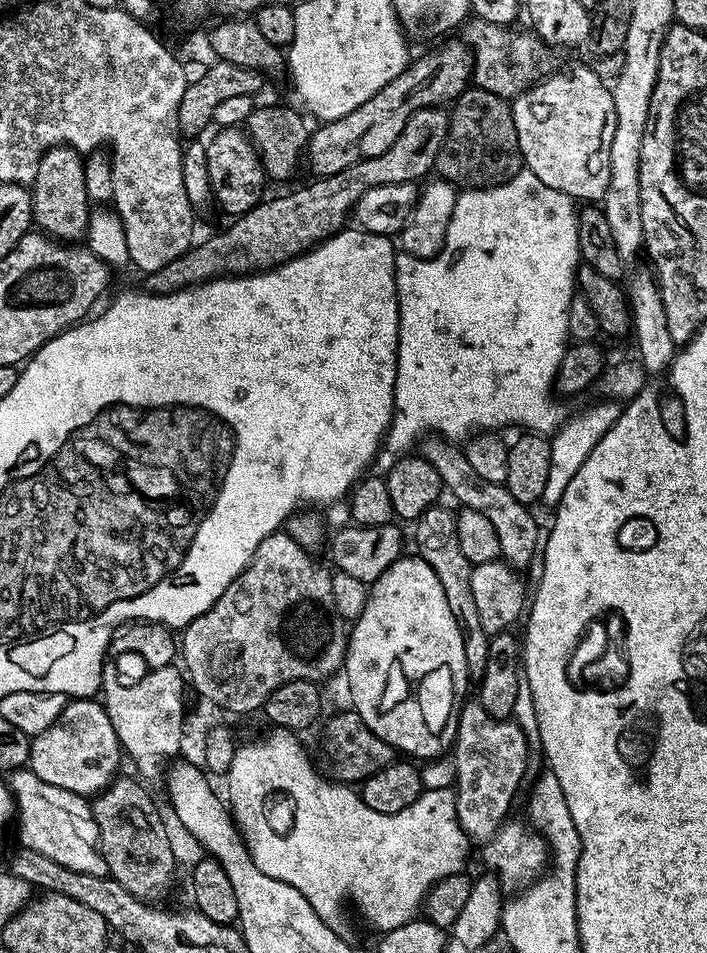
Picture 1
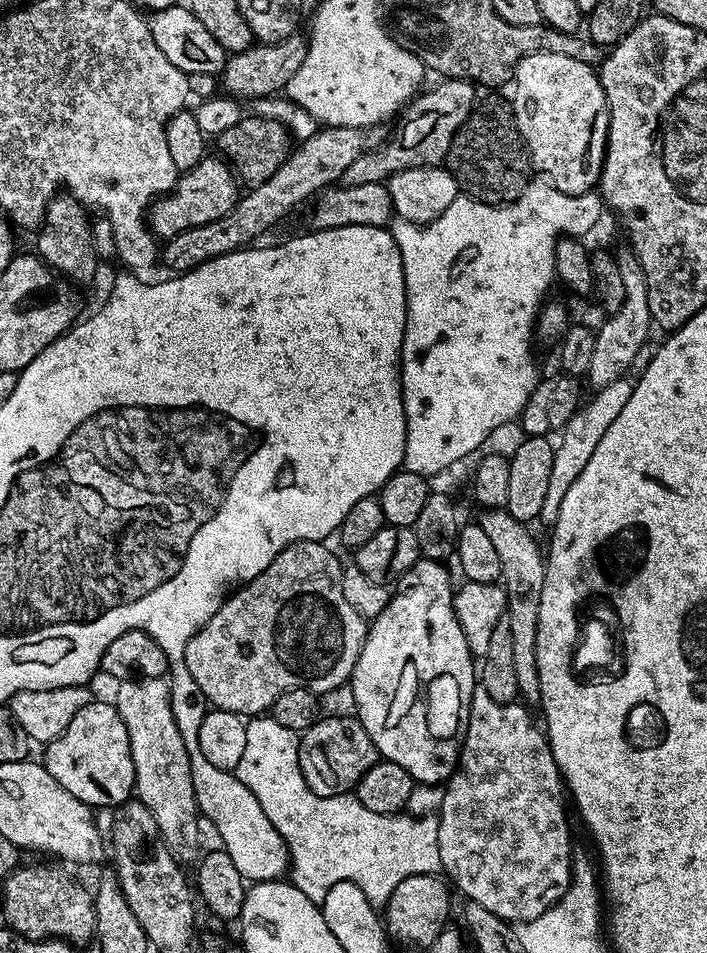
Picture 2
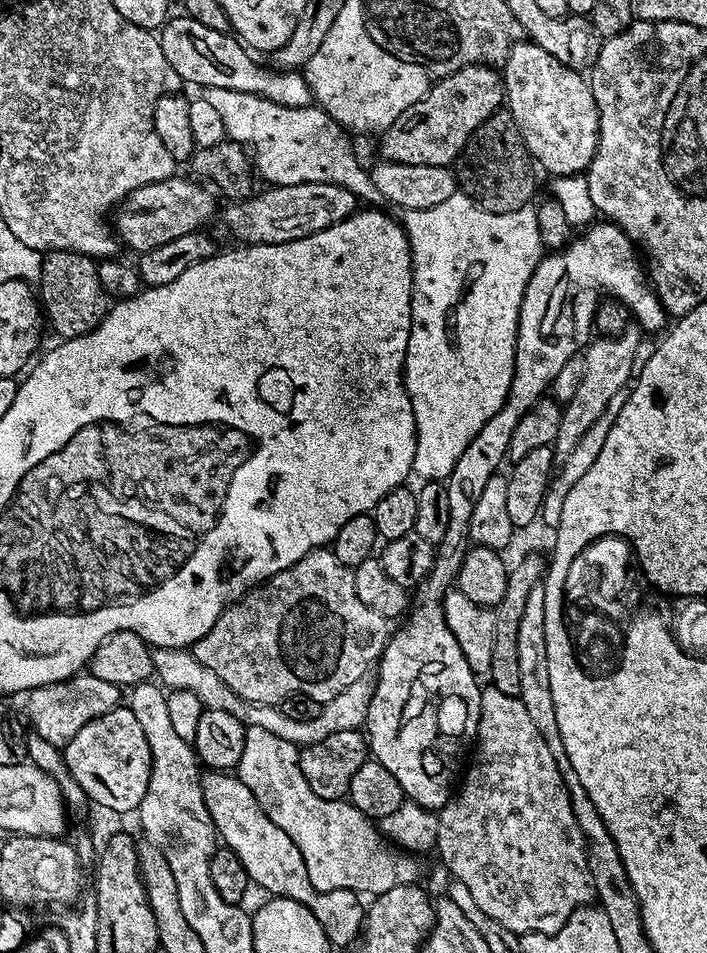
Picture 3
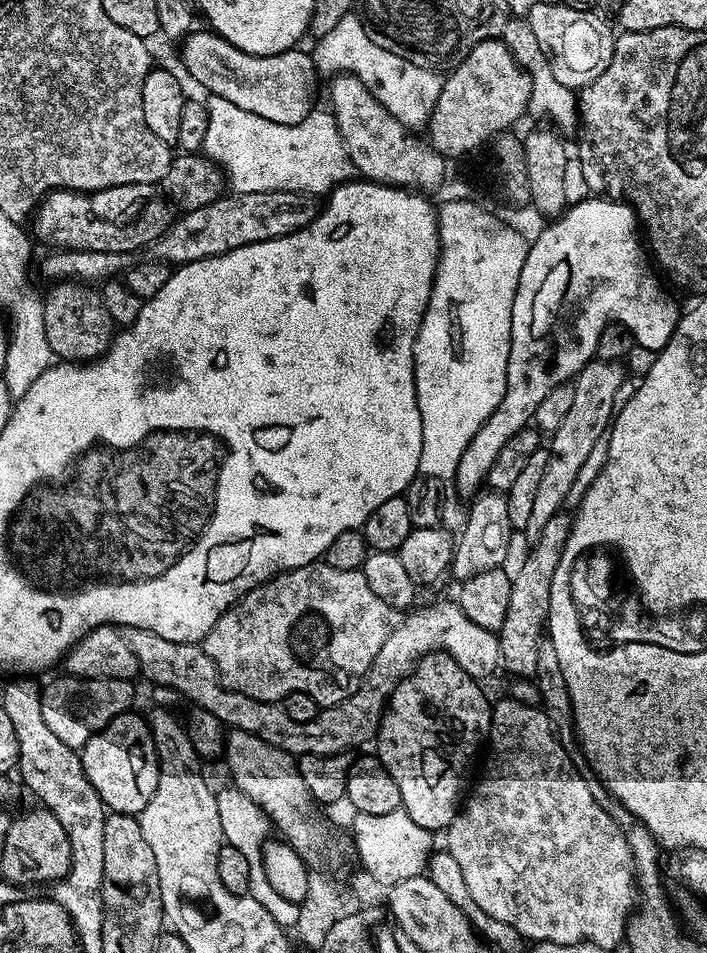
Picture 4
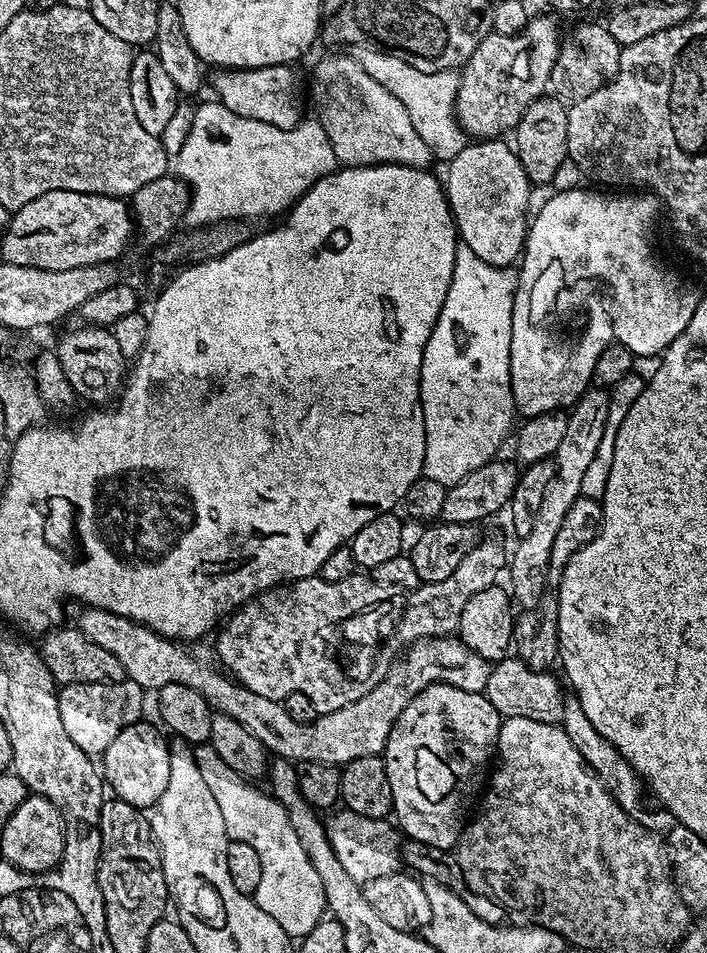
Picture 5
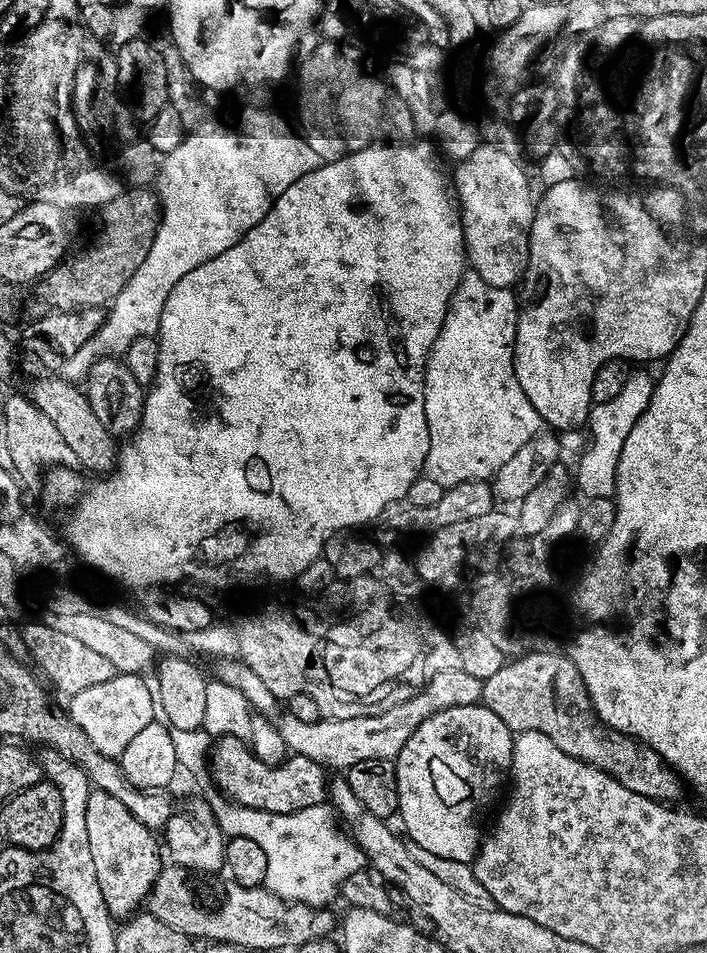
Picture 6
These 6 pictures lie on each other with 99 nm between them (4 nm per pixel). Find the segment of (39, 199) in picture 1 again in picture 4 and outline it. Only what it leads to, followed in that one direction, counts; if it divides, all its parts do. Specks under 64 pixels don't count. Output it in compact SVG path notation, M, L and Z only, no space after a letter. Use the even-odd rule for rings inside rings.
M53 283L48 296L43 297L42 322L46 326L46 342L50 342L53 357L64 362L91 362L100 359L112 345L114 325L99 291L87 283Z

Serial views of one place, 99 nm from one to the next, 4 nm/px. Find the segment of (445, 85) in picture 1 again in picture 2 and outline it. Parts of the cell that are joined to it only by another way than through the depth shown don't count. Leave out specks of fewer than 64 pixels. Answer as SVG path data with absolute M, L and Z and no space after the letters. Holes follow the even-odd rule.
M321 127L312 137L297 143L291 149L288 159L266 178L266 182L249 187L236 201L234 210L222 218L214 218L214 222L206 222L206 226L194 226L190 230L182 230L182 234L171 236L162 244L162 264L169 268L169 273L183 274L191 272L199 264L218 258L237 248L247 248L263 234L267 228L284 220L303 200L311 201L329 185L343 181L346 166L354 162L371 148L377 148L386 139L383 127L341 128Z

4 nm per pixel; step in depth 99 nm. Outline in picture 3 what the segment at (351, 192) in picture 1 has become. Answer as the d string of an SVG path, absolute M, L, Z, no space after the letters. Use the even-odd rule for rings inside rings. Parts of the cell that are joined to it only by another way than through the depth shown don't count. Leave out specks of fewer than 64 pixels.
M471 64L462 70L452 72L449 76L437 79L429 87L428 95L423 96L410 110L398 114L394 122L385 128L380 140L380 152L389 164L410 164L416 166L442 166L443 168L455 165L460 158L461 150L466 142L486 122L486 118L493 116L505 103L504 77L495 67L486 64Z

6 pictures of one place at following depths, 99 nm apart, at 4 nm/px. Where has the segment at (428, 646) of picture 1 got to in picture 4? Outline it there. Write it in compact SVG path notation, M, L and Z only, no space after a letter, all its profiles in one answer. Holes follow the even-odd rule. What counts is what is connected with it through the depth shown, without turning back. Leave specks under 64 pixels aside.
M429 652L396 685L380 717L375 751L398 782L406 813L430 833L450 826L469 783L468 767L476 756L476 747L489 735L492 704L480 688L447 652Z

